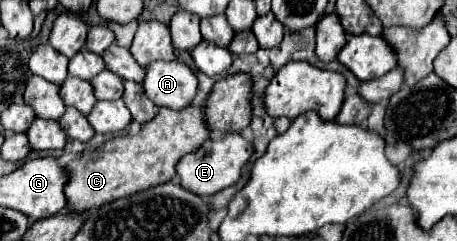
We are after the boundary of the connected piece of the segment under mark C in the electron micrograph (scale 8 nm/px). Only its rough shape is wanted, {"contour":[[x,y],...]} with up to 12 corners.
{"contour":[[202,106],[158,108],[138,136],[72,160],[68,210],[176,176],[210,138]]}

